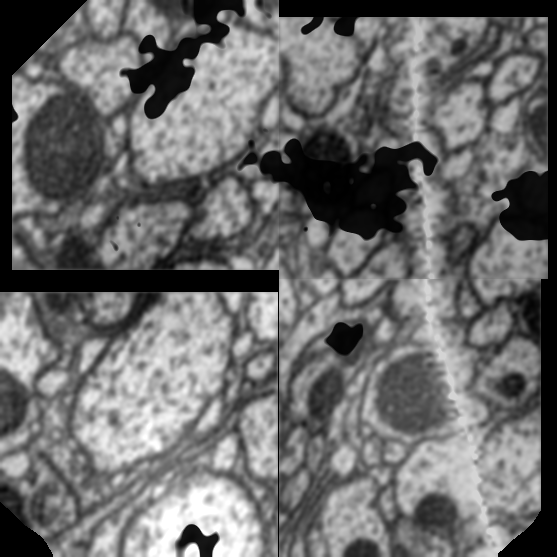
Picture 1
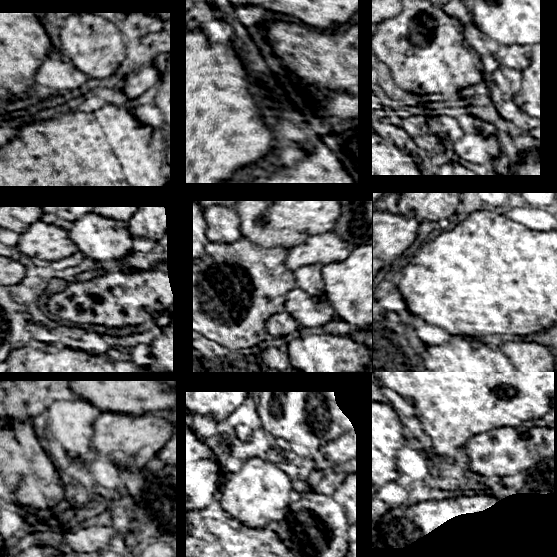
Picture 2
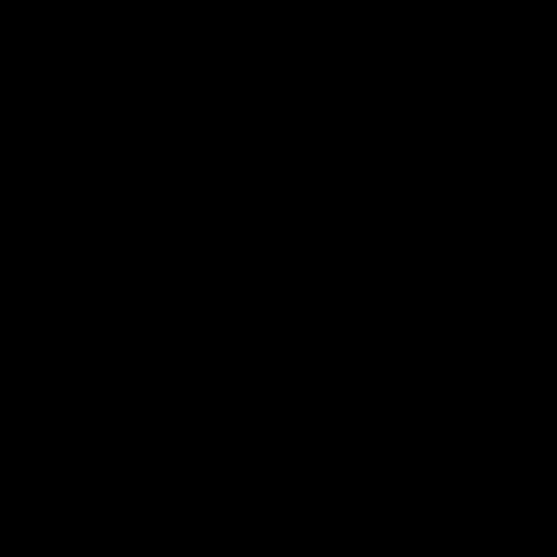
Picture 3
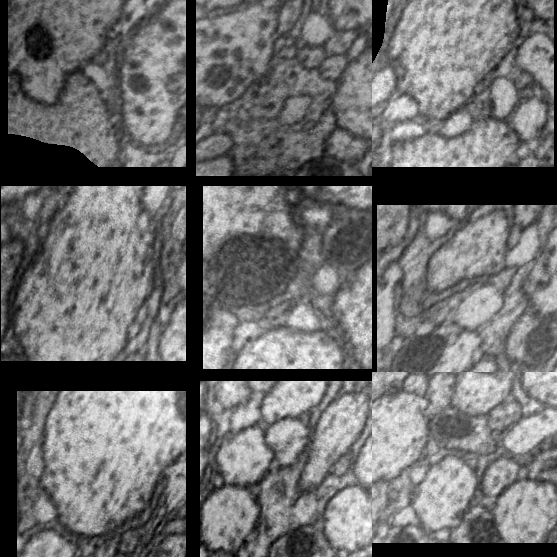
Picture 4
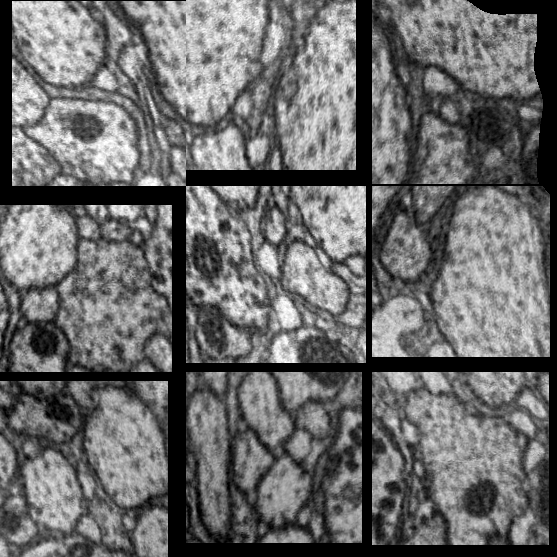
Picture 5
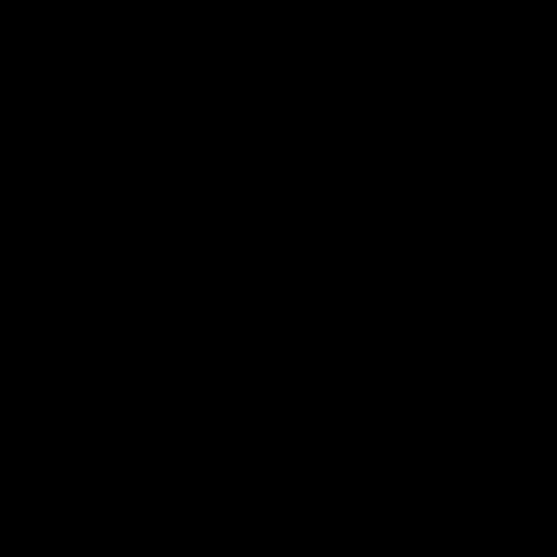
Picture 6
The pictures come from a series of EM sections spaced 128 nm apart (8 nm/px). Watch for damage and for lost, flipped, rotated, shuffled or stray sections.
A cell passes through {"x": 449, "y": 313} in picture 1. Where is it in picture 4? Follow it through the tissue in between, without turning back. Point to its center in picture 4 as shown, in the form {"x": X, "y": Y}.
{"x": 385, "y": 378}

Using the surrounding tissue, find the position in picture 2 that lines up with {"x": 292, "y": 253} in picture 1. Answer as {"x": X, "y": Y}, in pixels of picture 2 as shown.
{"x": 73, "y": 485}

